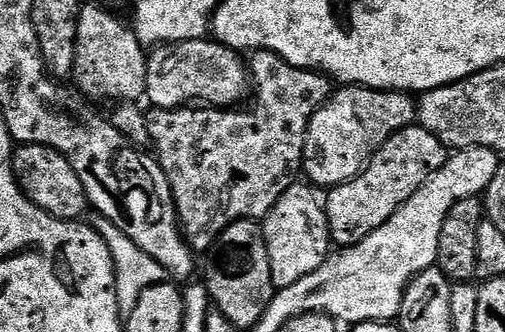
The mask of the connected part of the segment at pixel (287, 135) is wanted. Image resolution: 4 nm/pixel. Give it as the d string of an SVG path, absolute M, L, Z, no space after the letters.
M258 50L252 55L252 58L248 63L248 68L251 75L251 86L255 91L255 97L252 99L252 102L254 101L253 106L246 105L244 108L206 108L201 104L190 104L181 106L177 110L158 110L153 108L145 115L147 132L151 132L151 146L155 151L155 157L171 184L173 203L177 206L177 221L186 239L191 240L192 245L197 248L204 244L205 238L209 238L209 240L216 239L217 235L224 232L231 224L242 222L245 218L264 219L265 215L271 212L271 208L275 208L275 204L283 196L283 192L287 192L287 188L291 188L295 184L296 178L293 177L296 174L300 175L303 170L305 136L309 132L309 122L313 119L313 114L317 107L327 97L326 91L323 92L321 90L325 90L331 85L330 79L326 75L311 70L300 70L297 66L287 64L280 56L272 54L269 50Z

